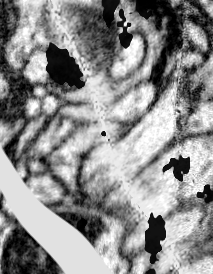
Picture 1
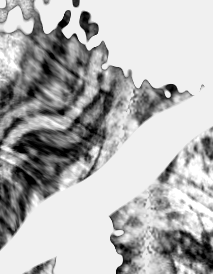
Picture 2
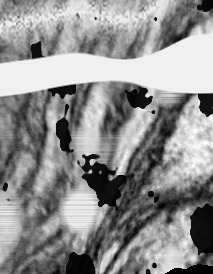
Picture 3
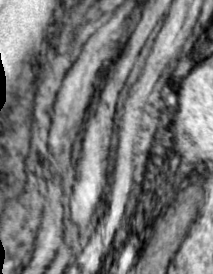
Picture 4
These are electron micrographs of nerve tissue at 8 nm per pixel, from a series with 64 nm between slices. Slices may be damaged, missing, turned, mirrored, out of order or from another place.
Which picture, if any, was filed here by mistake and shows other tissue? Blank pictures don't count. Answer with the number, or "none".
1

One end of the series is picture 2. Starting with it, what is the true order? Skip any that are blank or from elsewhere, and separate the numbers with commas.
2, 4, 3

